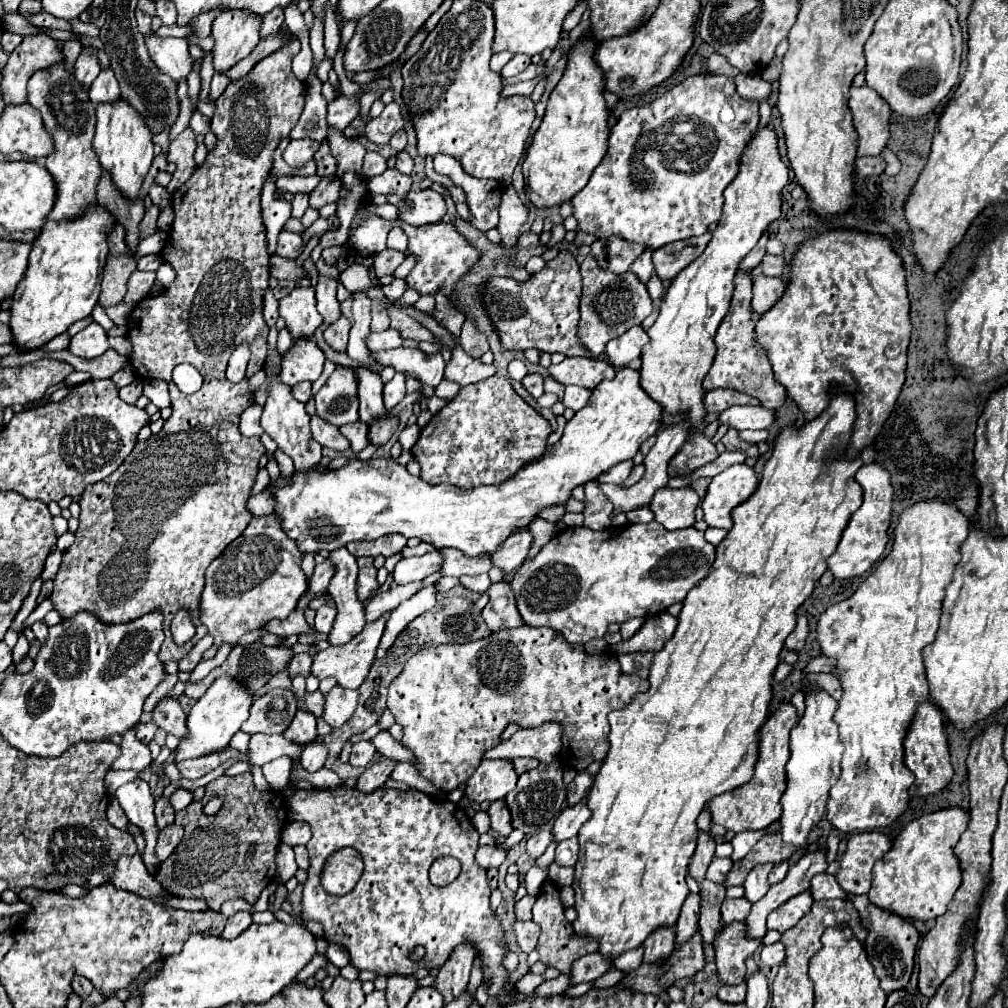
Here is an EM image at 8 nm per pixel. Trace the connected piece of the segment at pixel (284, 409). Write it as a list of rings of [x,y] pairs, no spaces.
[[[280,371],[270,381],[268,401],[264,405],[264,413],[262,413],[260,425],[278,443],[278,447],[288,457],[292,457],[296,471],[310,471],[322,459],[322,453],[320,453],[322,447],[320,447],[320,443],[316,443],[316,439],[312,439],[310,415],[306,413],[306,405],[304,403],[296,403],[296,399],[292,399],[292,387],[286,385],[286,383],[280,383]]]

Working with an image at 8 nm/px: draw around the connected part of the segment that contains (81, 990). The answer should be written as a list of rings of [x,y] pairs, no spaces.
[[[74,975],[74,979],[72,979],[72,989],[74,989],[82,999],[86,999],[86,997],[90,995],[90,991],[92,991],[92,985],[90,985],[90,981],[88,981],[86,977]]]

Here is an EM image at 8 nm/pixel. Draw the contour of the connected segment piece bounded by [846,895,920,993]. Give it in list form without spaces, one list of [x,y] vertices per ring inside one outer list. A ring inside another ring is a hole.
[[[848,895],[846,897],[848,903],[854,905],[854,909],[858,911],[862,925],[868,929],[868,937],[866,937],[866,953],[868,959],[874,967],[874,973],[880,979],[880,985],[886,993],[892,993],[896,989],[904,989],[910,981],[912,975],[912,967],[914,967],[914,951],[916,951],[916,943],[920,939],[918,931],[906,923],[904,919],[900,919],[898,915],[892,915],[880,907],[876,907],[874,903],[868,903],[866,895]]]

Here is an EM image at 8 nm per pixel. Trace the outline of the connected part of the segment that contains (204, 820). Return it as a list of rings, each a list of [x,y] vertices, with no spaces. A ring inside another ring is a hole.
[[[252,773],[236,777],[222,775],[210,781],[202,801],[190,803],[176,813],[176,823],[182,823],[186,833],[174,853],[160,863],[156,879],[168,893],[202,899],[214,911],[220,911],[224,901],[246,897],[246,887],[248,903],[254,905],[262,889],[276,877],[274,855],[280,843],[280,831],[288,819],[286,803],[280,799],[284,795],[278,791],[258,791],[252,783]],[[214,797],[220,797],[224,803],[216,815],[206,815],[204,805]]]

